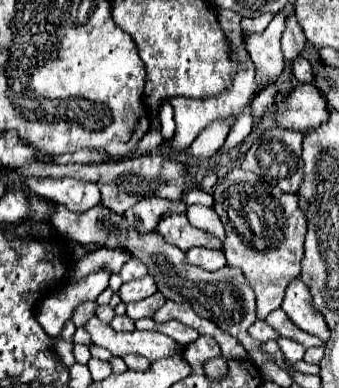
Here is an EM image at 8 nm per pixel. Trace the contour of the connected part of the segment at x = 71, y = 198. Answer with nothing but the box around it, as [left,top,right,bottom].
[24,177,100,213]

